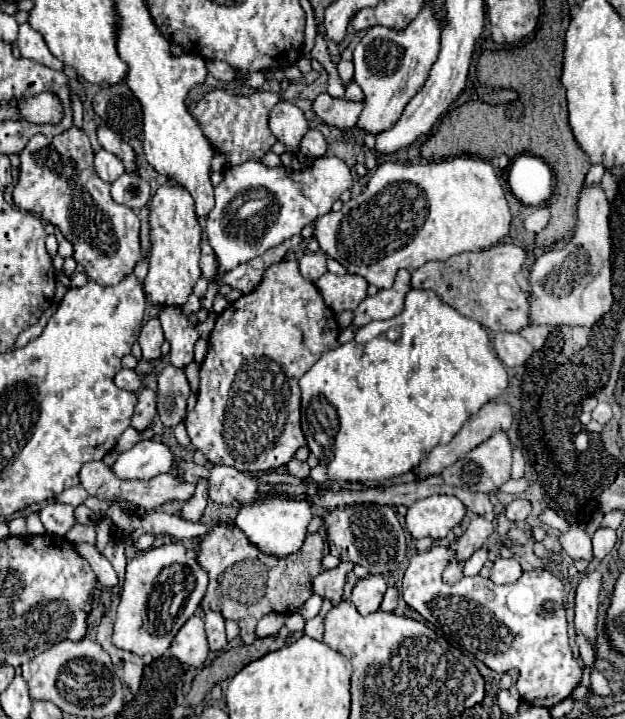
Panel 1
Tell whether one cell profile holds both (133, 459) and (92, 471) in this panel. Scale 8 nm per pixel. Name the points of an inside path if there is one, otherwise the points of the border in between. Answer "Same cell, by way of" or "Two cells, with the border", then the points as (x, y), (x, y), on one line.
Two cells, with the border (112, 467), (113, 472), (115, 472), (115, 474), (119, 478), (124, 479), (150, 480), (151, 478), (155, 478), (155, 476), (171, 473)

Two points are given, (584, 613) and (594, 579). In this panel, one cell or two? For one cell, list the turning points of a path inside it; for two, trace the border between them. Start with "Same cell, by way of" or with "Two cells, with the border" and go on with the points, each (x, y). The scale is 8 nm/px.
Same cell, by way of (587, 596)

